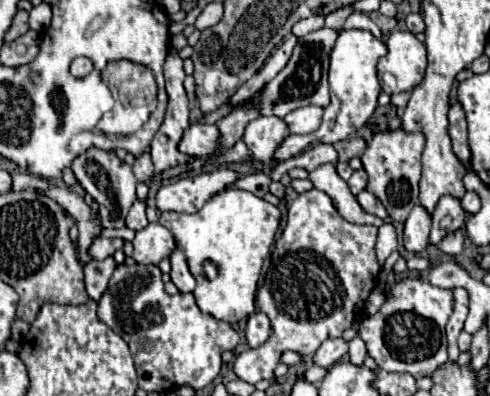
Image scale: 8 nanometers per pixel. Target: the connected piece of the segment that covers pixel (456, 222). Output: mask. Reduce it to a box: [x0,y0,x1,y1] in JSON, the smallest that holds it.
[430,196,466,244]

